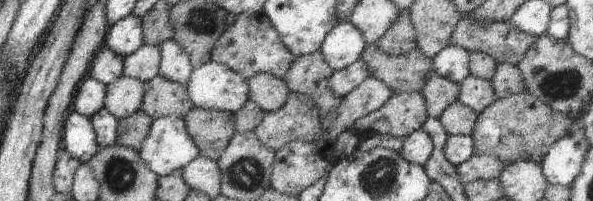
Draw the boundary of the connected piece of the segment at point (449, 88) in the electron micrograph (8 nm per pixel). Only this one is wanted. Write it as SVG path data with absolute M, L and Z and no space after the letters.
M431 70L427 84L423 86L420 93L426 100L428 116L440 119L447 106L458 100L460 84L448 78L443 78L435 73L435 70Z

